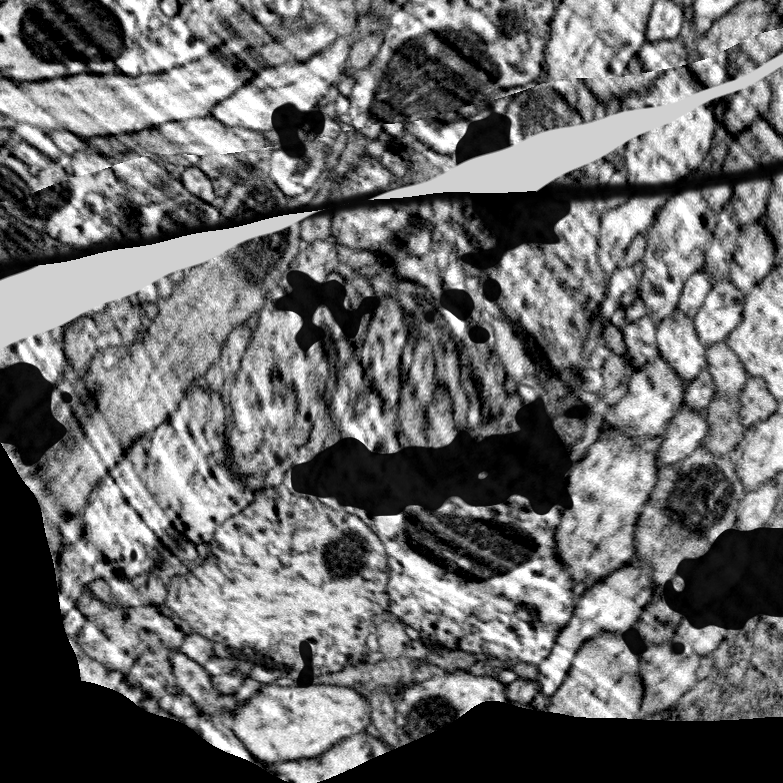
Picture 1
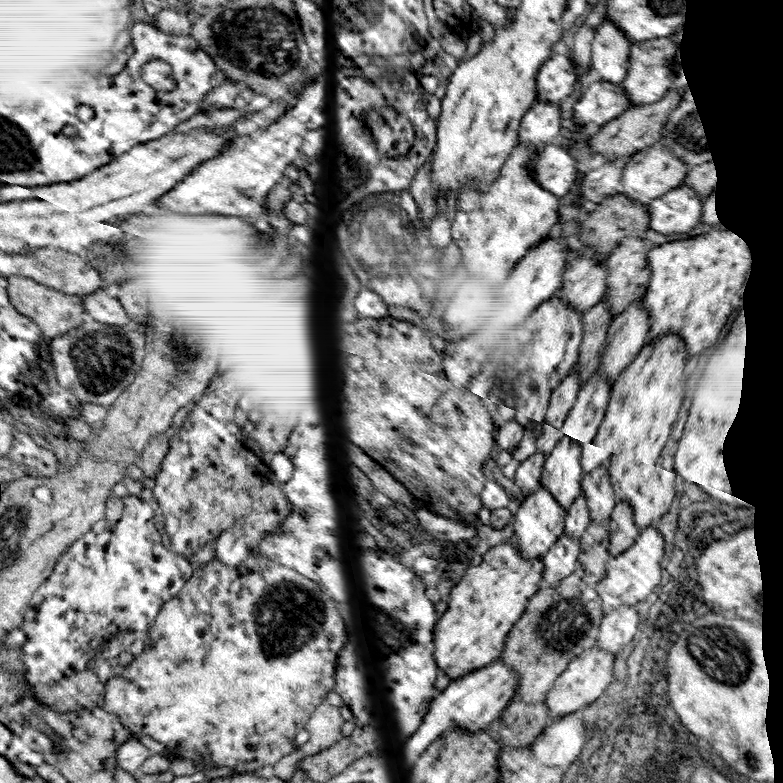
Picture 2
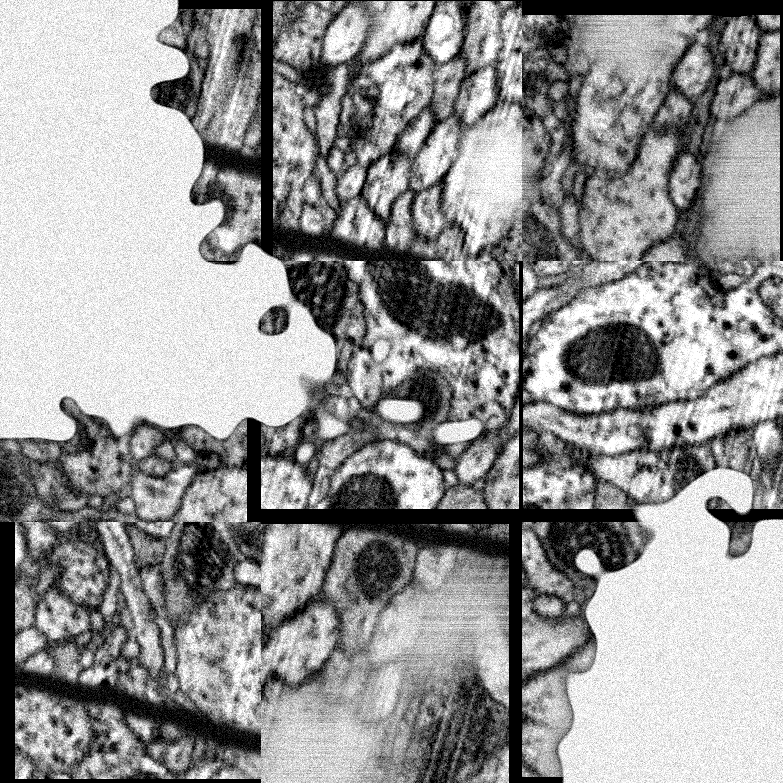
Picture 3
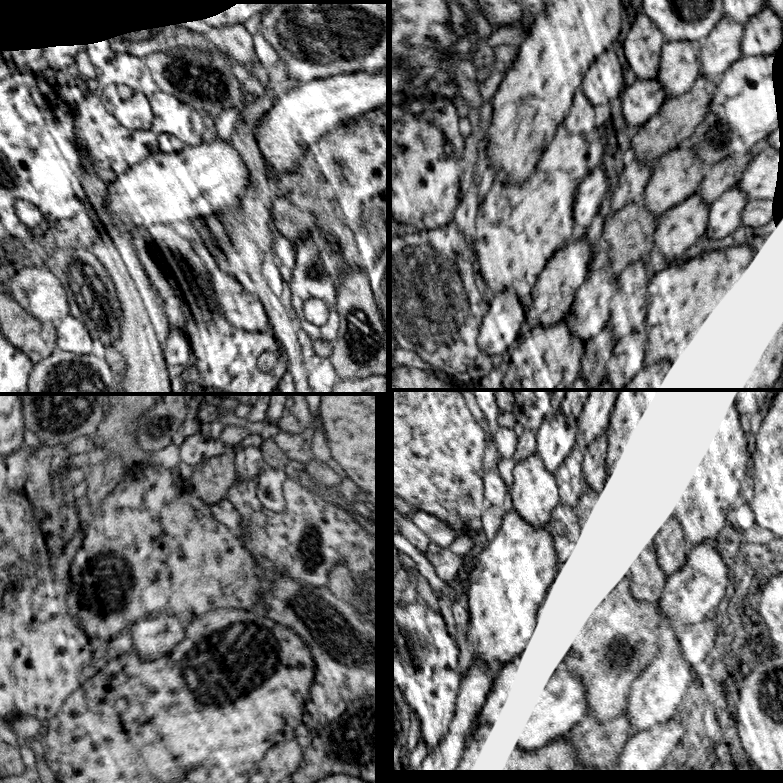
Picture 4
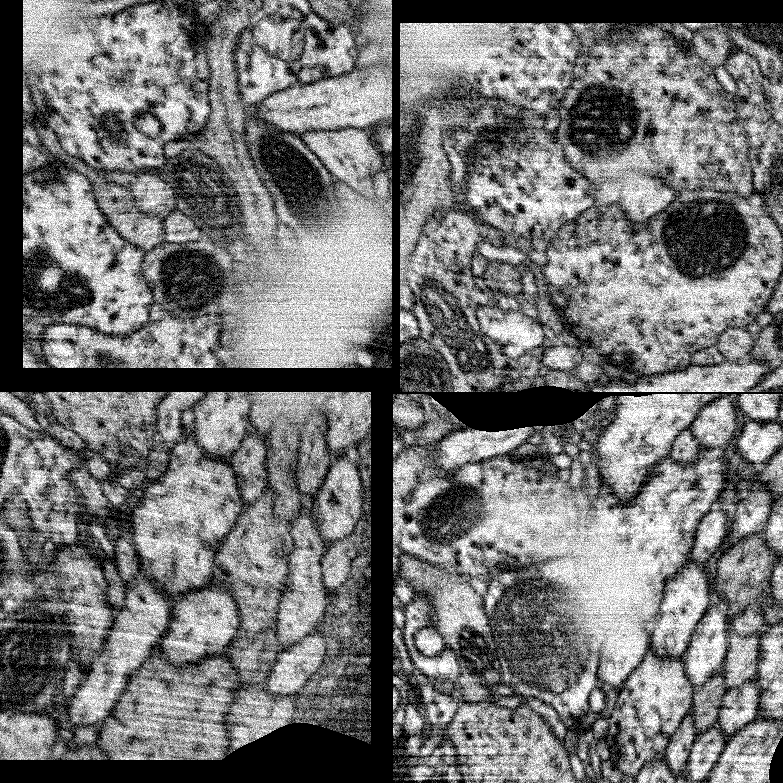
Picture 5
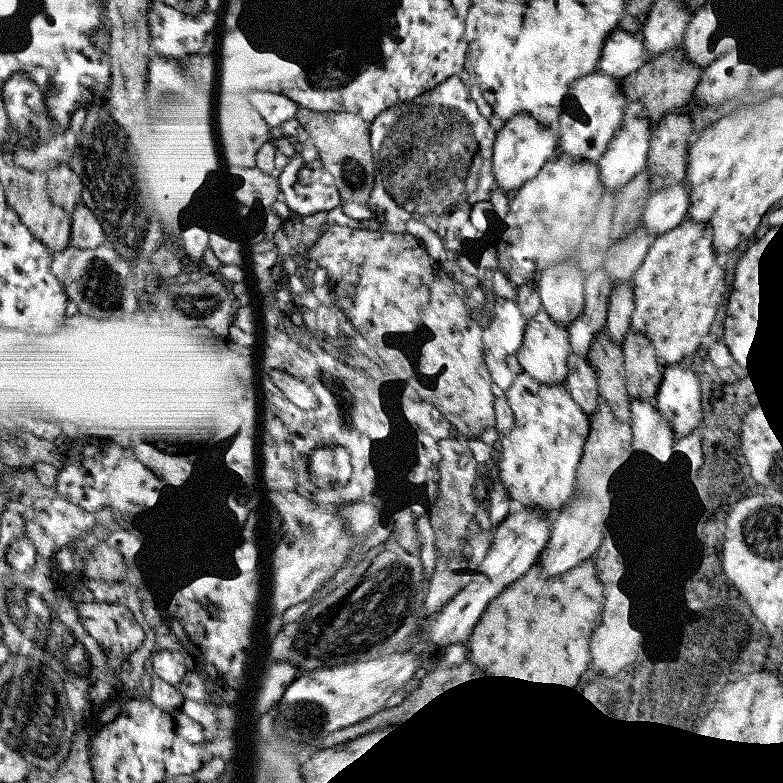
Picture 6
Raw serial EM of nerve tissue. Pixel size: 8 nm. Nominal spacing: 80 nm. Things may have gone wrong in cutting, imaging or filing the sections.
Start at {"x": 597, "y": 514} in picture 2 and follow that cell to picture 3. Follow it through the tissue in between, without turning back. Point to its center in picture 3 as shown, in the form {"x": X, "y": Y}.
{"x": 428, "y": 212}

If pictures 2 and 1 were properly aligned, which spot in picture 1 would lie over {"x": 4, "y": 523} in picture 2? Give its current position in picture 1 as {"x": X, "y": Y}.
{"x": 83, "y": 401}

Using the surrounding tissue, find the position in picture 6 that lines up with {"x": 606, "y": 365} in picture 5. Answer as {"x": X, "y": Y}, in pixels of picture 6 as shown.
{"x": 202, "y": 677}

